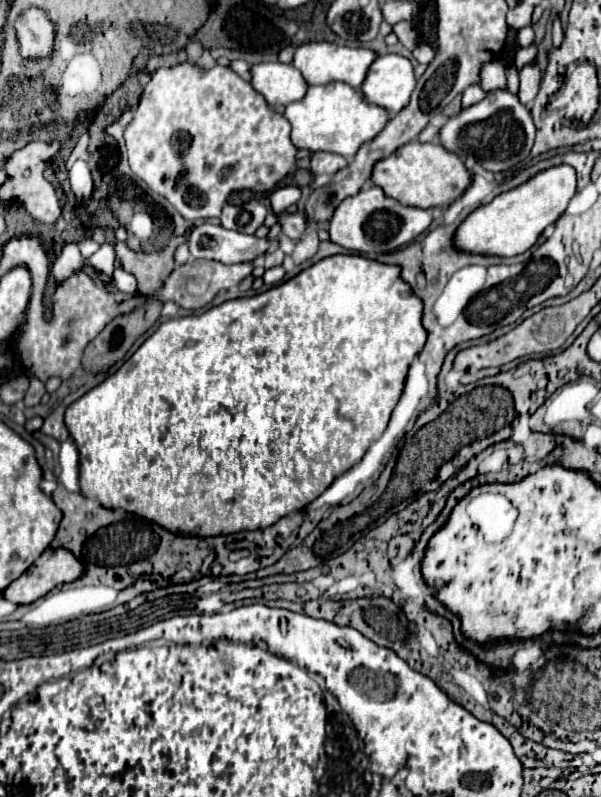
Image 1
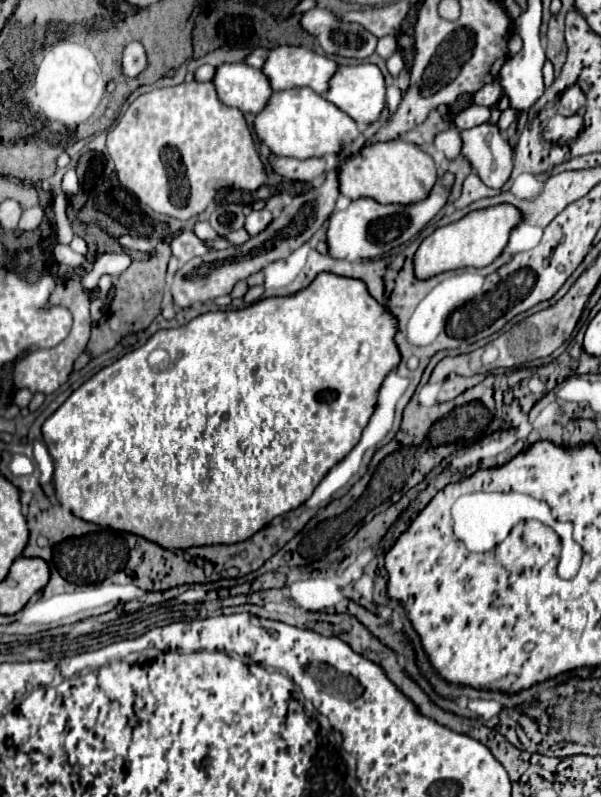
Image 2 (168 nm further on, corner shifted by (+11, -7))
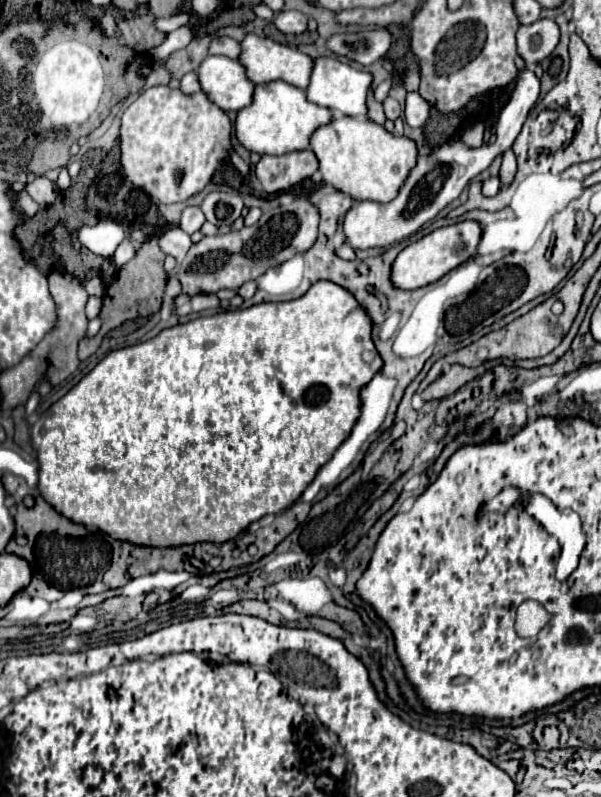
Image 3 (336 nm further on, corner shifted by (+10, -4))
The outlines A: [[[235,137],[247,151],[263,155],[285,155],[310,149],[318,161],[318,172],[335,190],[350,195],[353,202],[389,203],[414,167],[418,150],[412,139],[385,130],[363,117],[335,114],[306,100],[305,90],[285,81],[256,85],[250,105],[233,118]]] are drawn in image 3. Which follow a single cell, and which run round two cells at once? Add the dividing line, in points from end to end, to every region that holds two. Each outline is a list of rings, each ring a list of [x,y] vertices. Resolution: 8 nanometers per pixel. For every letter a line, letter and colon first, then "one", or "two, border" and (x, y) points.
A: two, border (335, 115), (313, 131), (309, 138), (308, 147)

